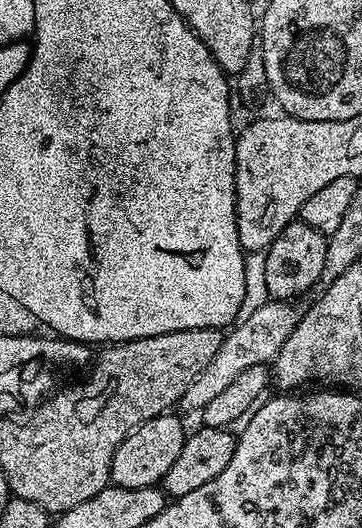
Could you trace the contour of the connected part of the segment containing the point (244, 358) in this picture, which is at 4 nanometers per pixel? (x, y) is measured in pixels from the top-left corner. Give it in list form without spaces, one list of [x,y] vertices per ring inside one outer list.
[[[269,299],[267,304],[258,306],[258,310],[254,310],[254,314],[243,317],[227,333],[226,338],[221,339],[218,354],[214,358],[210,358],[210,366],[206,366],[206,370],[202,370],[202,374],[198,374],[198,378],[194,378],[194,382],[190,382],[190,390],[186,390],[179,407],[181,409],[189,408],[190,411],[199,413],[213,398],[218,398],[218,394],[222,394],[222,390],[226,390],[226,386],[230,386],[230,382],[234,382],[234,378],[242,370],[255,364],[271,365],[282,350],[286,338],[300,321],[302,308],[294,303],[296,302],[291,299]]]

